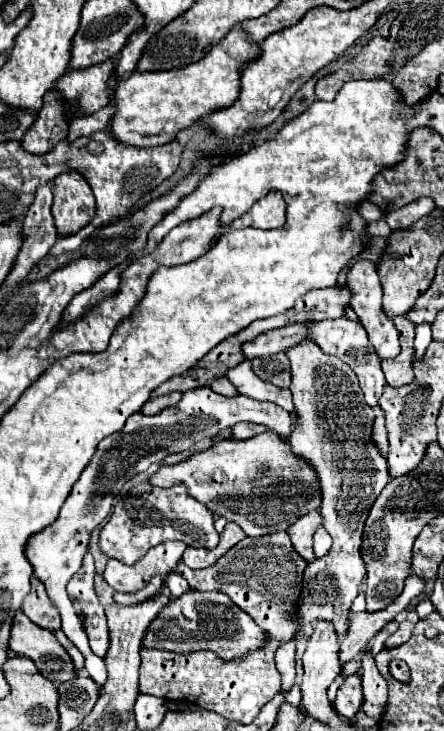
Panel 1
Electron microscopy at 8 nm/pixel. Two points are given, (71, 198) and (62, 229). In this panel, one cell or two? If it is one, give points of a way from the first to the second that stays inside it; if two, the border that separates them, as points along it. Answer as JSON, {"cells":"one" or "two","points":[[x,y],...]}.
{"cells":"one","points":[[67,217]]}

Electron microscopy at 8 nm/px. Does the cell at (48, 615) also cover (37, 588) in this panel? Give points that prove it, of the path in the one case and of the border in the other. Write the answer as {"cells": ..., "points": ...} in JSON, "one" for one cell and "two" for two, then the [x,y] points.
{"cells":"one","points":[[43,601]]}

